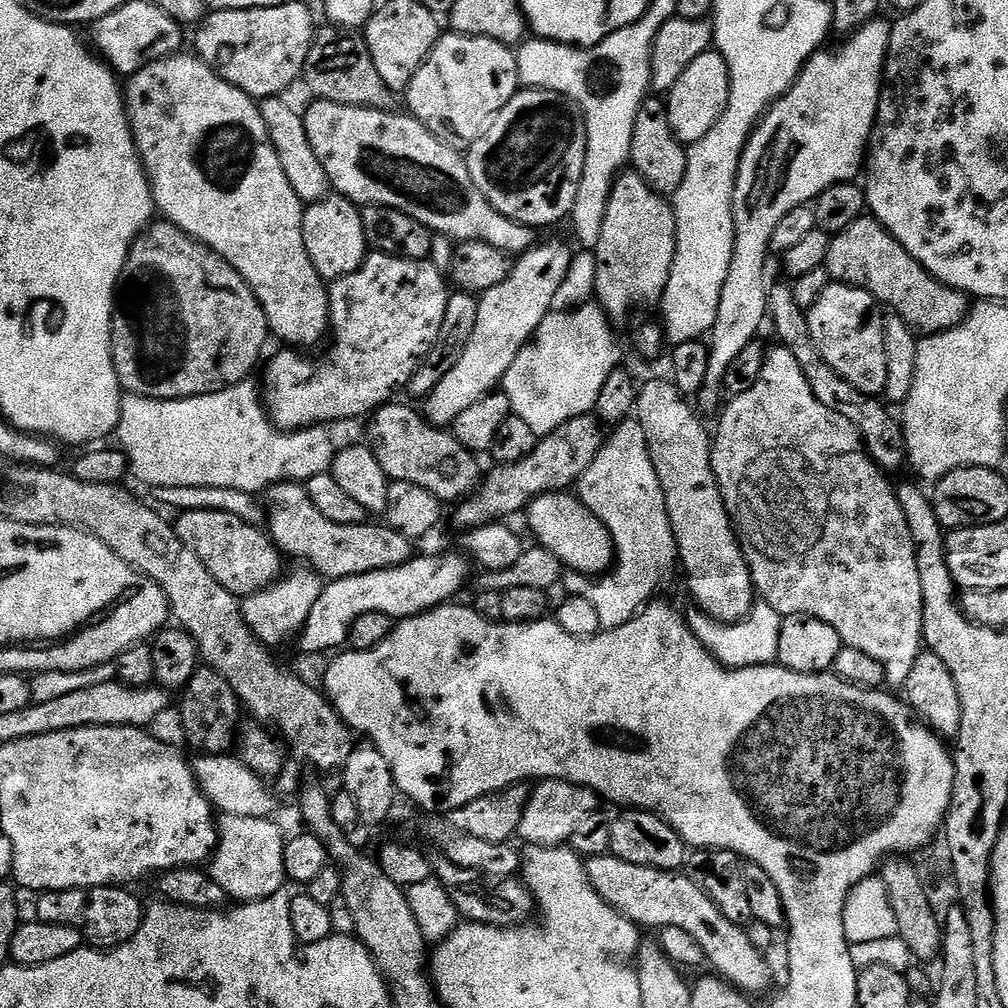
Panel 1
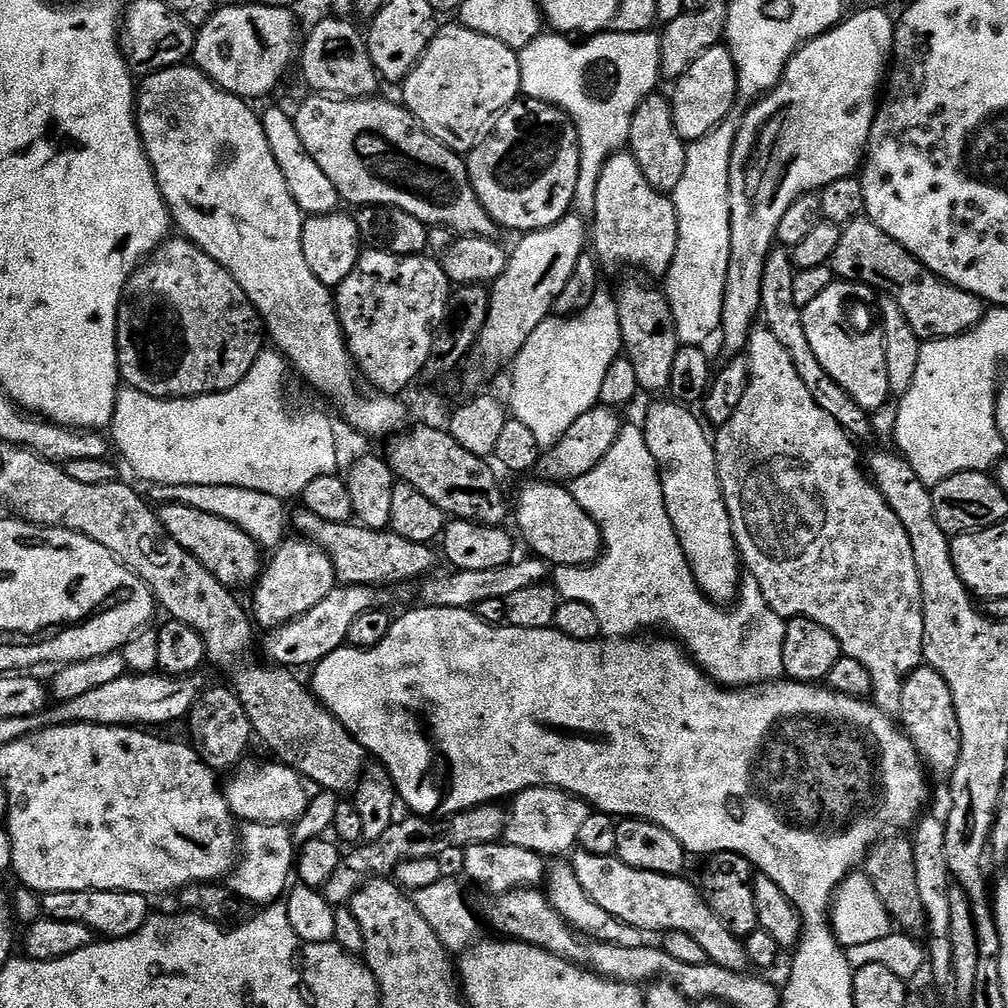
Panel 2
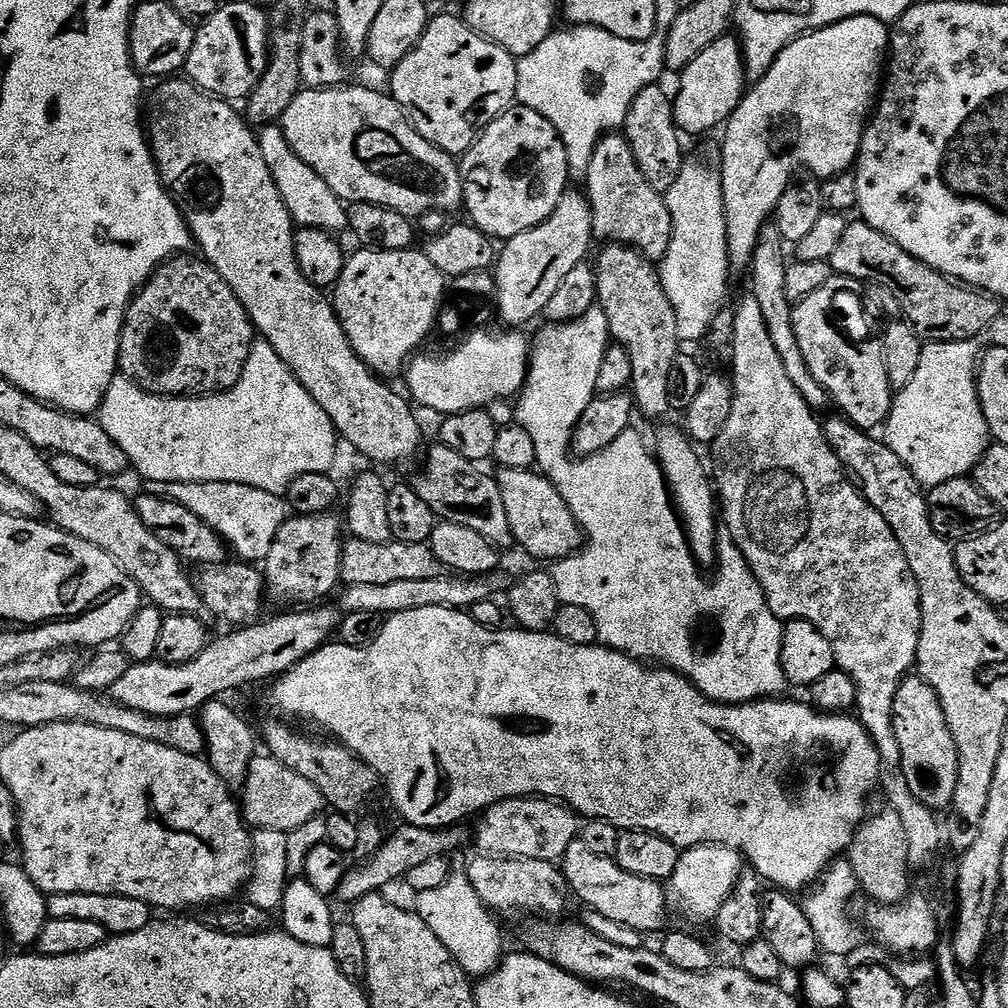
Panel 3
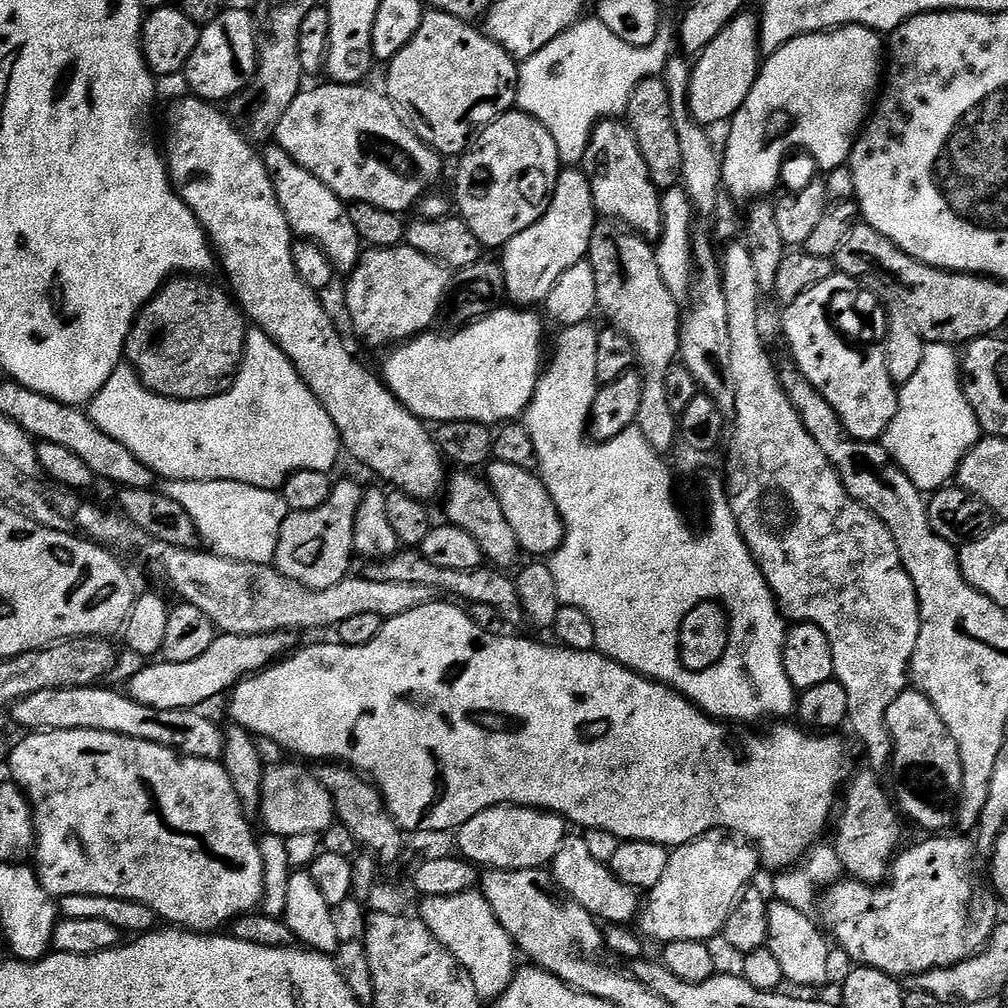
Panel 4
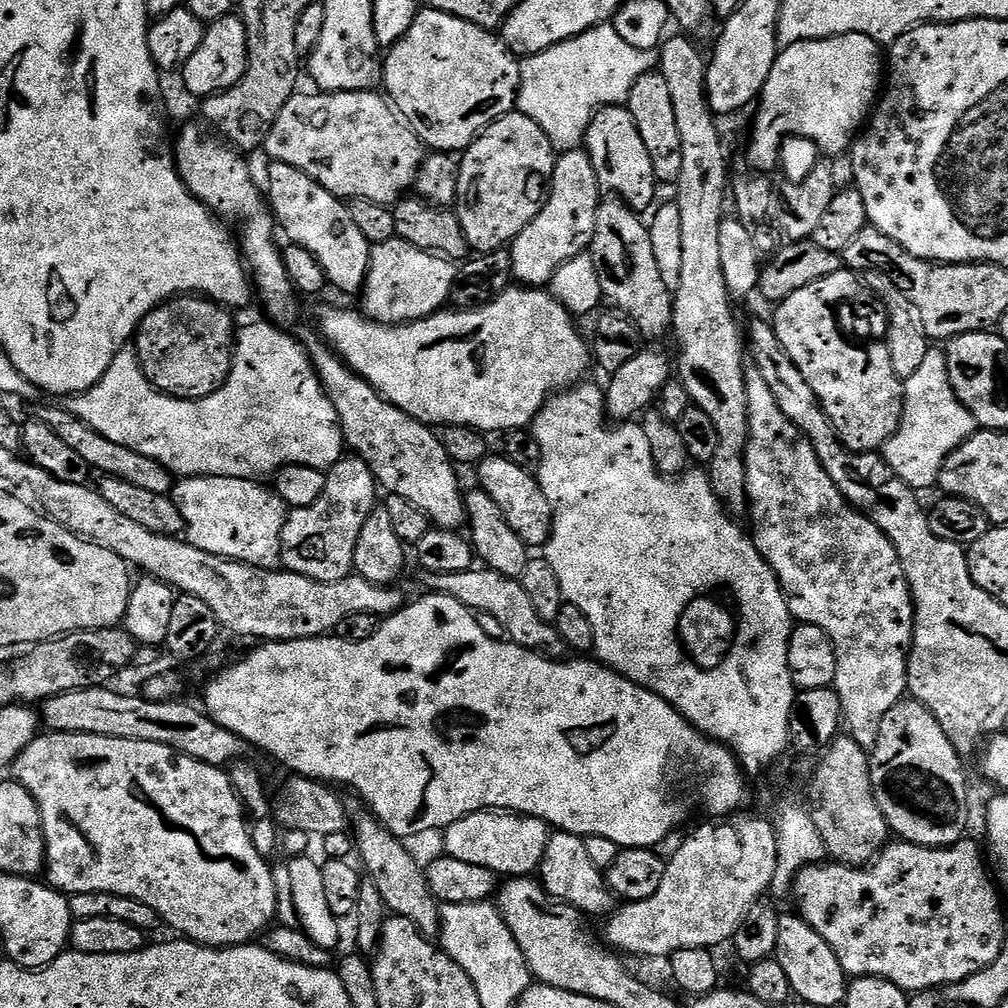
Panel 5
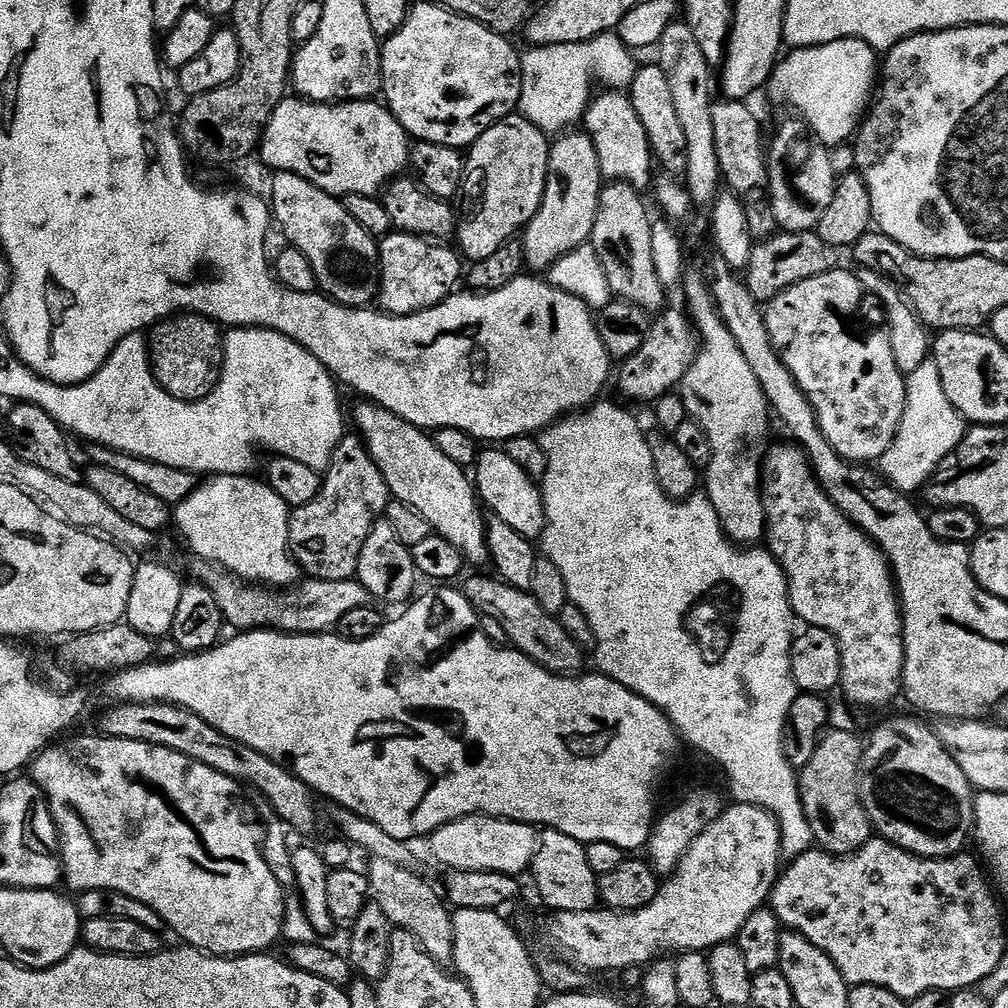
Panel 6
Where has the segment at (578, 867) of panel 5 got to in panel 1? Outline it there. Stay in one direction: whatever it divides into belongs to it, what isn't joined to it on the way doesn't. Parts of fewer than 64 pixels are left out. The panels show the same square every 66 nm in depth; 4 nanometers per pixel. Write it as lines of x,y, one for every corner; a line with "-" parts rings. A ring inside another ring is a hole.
611,854
593,856
587,861
587,866
588,881
592,883
594,890
598,890
598,894
609,906
621,912
633,924
644,930
647,928
659,930
670,926
678,926
678,930
686,930
686,934
692,935
697,940
698,946
702,946
702,950
706,950
708,964
711,967
716,967
717,969
713,969
723,979
745,994
764,992
771,986
772,968
768,965
769,957
765,953
759,952
754,946
754,942
750,942
747,931
741,925
730,922
730,918
726,918
726,914
722,914
722,910
718,910
716,903
683,871
667,872
661,868
638,866
634,862
619,860

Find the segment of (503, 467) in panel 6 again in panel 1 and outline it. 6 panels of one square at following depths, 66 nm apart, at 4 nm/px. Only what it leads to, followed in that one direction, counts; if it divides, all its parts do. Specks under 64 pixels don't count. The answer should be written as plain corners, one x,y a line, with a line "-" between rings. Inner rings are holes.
571,491
547,492
545,496
540,496
533,504
528,505
527,516
529,530
540,539
537,540
539,547
550,550
550,554
554,554
554,558
558,558
564,564
565,569
581,576
599,578
613,567
616,558
616,543
612,541
607,526
580,501
579,495

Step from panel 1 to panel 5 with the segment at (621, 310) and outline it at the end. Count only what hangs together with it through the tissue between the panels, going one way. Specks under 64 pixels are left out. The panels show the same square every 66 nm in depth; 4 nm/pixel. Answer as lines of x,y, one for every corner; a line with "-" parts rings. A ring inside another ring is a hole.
627,107
599,108
594,113
588,124
586,151
594,166
594,174
605,193
623,200
637,210
648,207
651,209
657,203
658,181
654,165
650,162
650,153
646,151
646,145
638,134
638,126

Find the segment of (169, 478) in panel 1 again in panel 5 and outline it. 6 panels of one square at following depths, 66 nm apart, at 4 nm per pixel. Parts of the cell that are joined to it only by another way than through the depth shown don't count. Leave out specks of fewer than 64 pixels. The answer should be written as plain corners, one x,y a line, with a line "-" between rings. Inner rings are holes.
272,322
248,324
234,337
232,373
214,394
201,400
179,400
160,392
146,378
140,368
136,349
126,346
110,362
106,374
90,390
73,395
66,407
81,420
110,438
118,446
138,450
154,462
162,462
177,477
225,476
259,481
260,476
271,477
281,468
297,464
327,470
333,468
345,455
346,445
340,429
340,419
324,392
316,369
308,358
305,345
287,336
283,327

